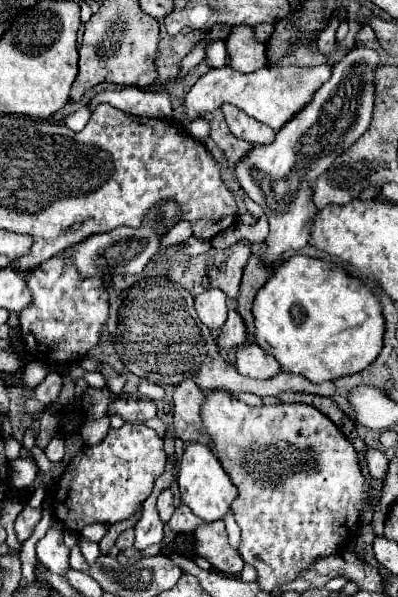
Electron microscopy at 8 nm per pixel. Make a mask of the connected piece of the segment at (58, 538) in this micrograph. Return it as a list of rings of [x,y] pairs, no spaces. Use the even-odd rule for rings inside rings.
[[[52,524],[46,536],[36,544],[36,556],[48,570],[64,576],[70,564],[68,564],[68,548],[62,538],[64,538],[62,530]]]

